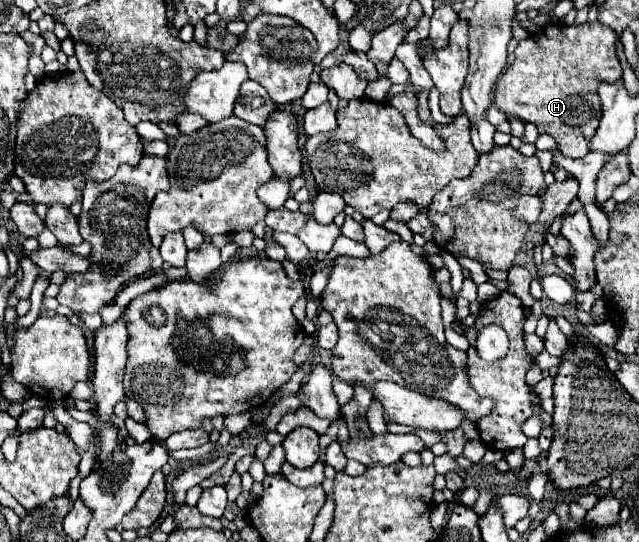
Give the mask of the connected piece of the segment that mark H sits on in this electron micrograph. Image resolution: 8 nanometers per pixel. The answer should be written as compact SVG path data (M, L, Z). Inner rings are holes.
M562 22L548 24L544 28L538 28L532 32L526 40L520 40L514 54L516 60L506 68L506 72L498 80L498 94L494 90L494 104L506 112L508 116L522 118L524 122L532 122L538 132L550 134L556 138L558 148L564 156L568 158L584 158L590 152L590 138L594 130L598 128L600 116L602 116L602 106L598 98L598 84L604 82L614 82L622 76L622 66L618 62L616 46L614 42L618 40L618 34L610 28L606 28L600 22L588 22L588 24L572 24L566 26Z

